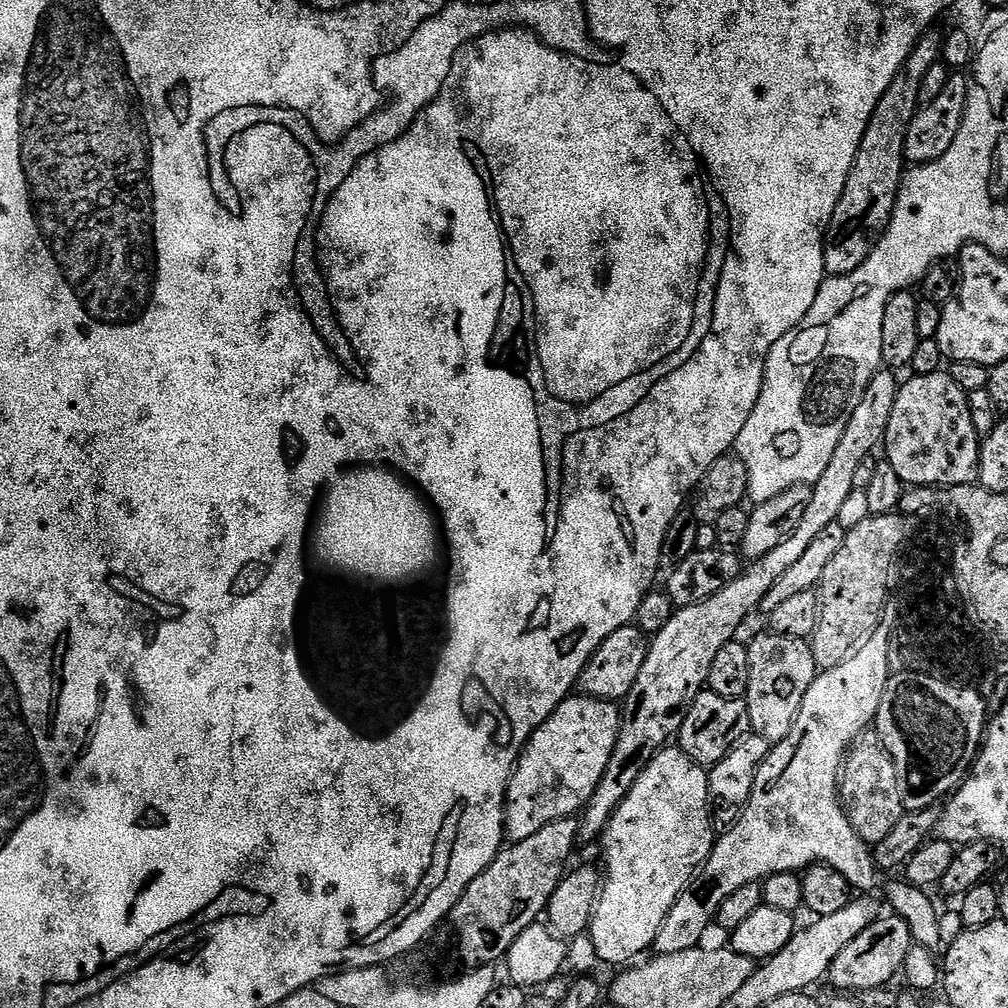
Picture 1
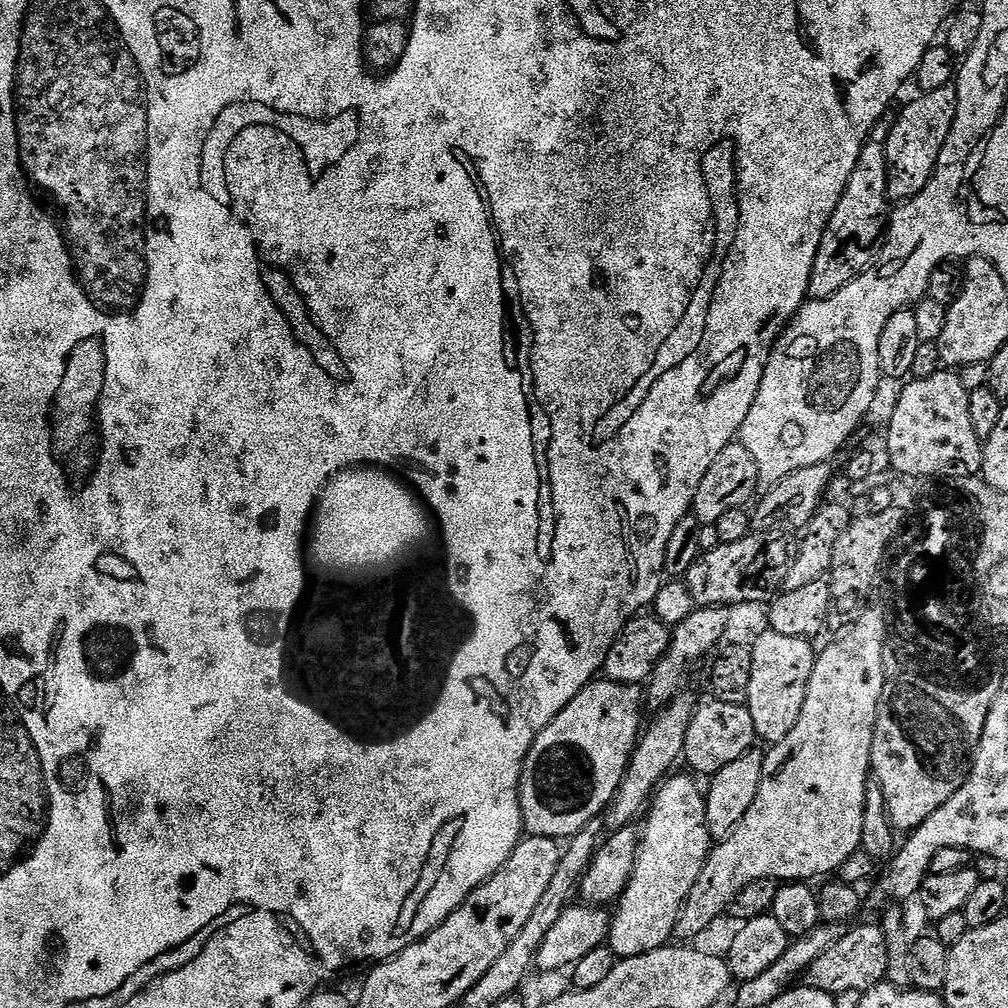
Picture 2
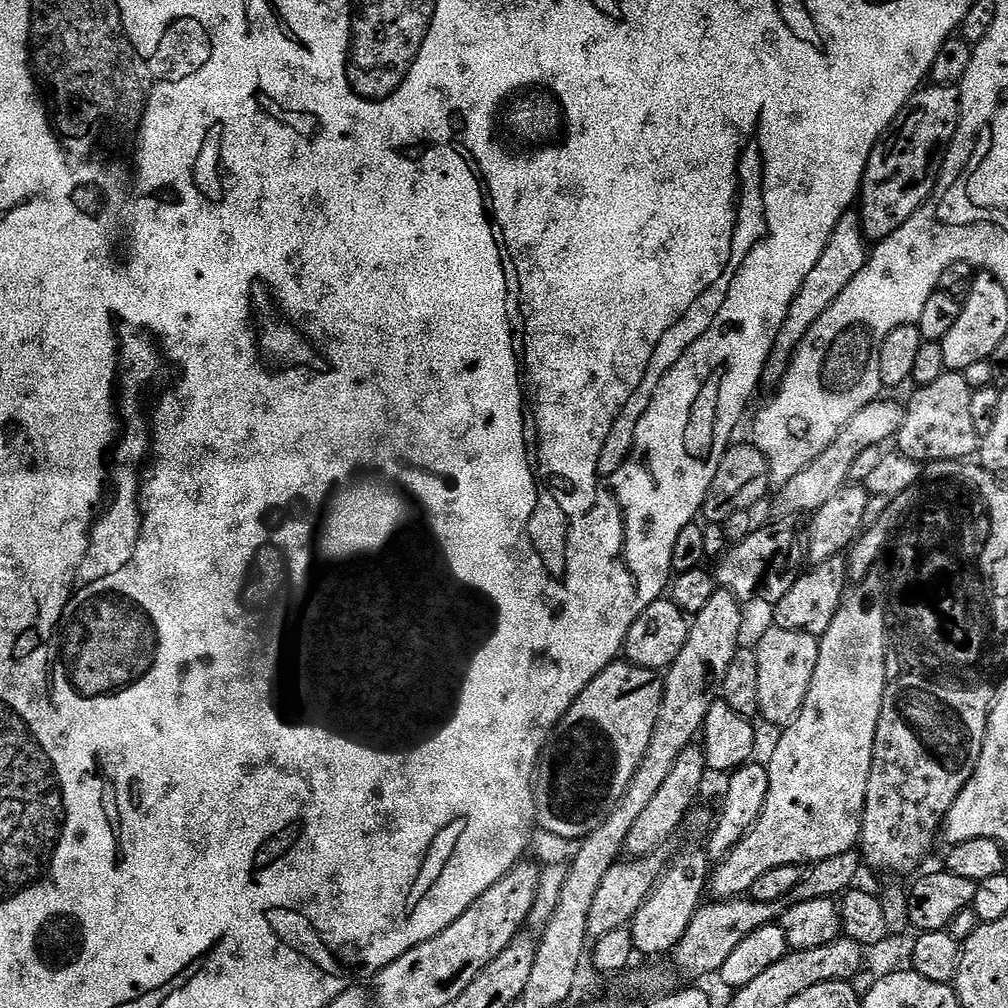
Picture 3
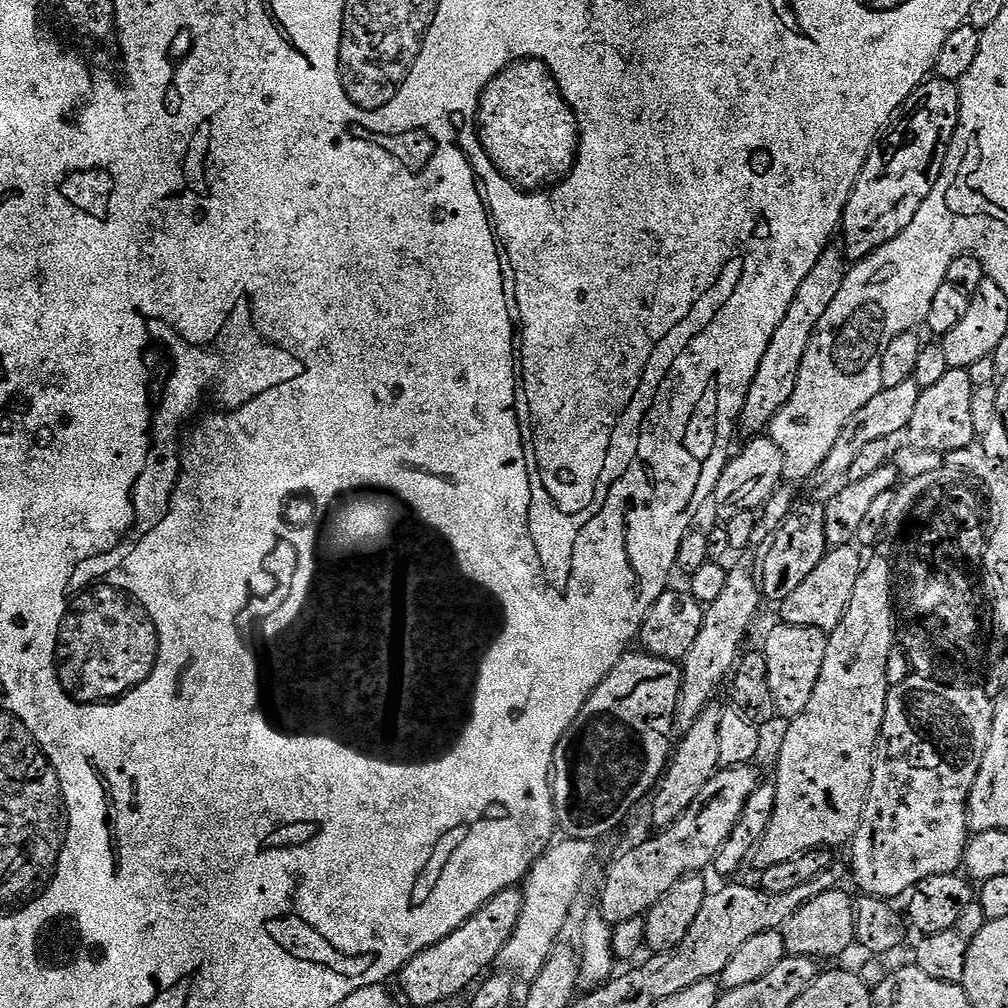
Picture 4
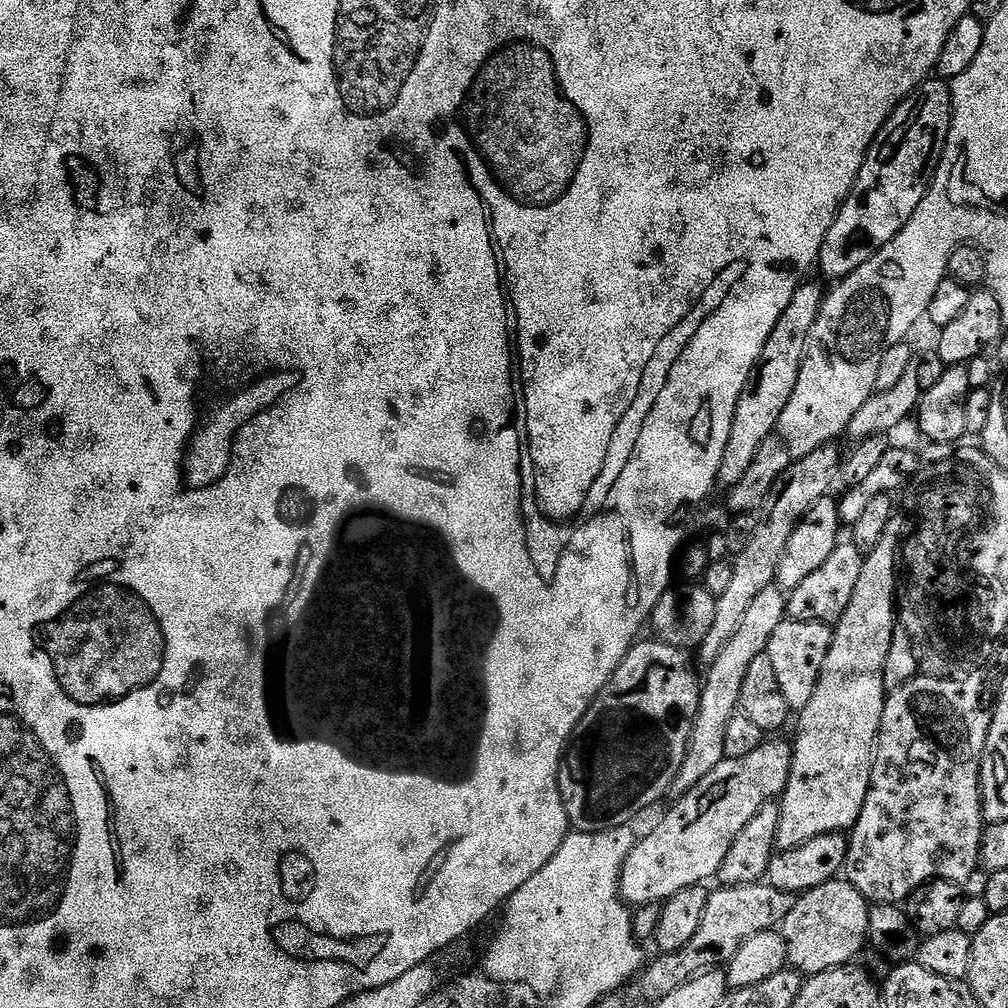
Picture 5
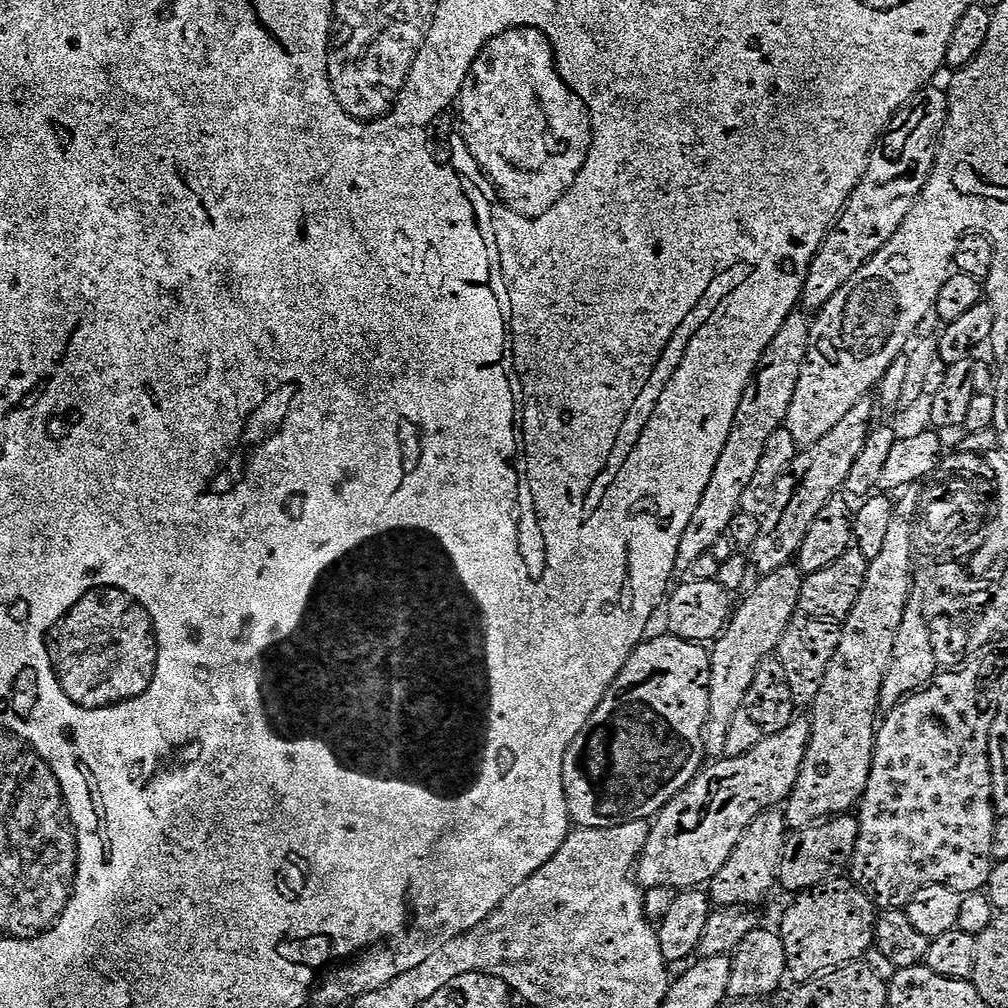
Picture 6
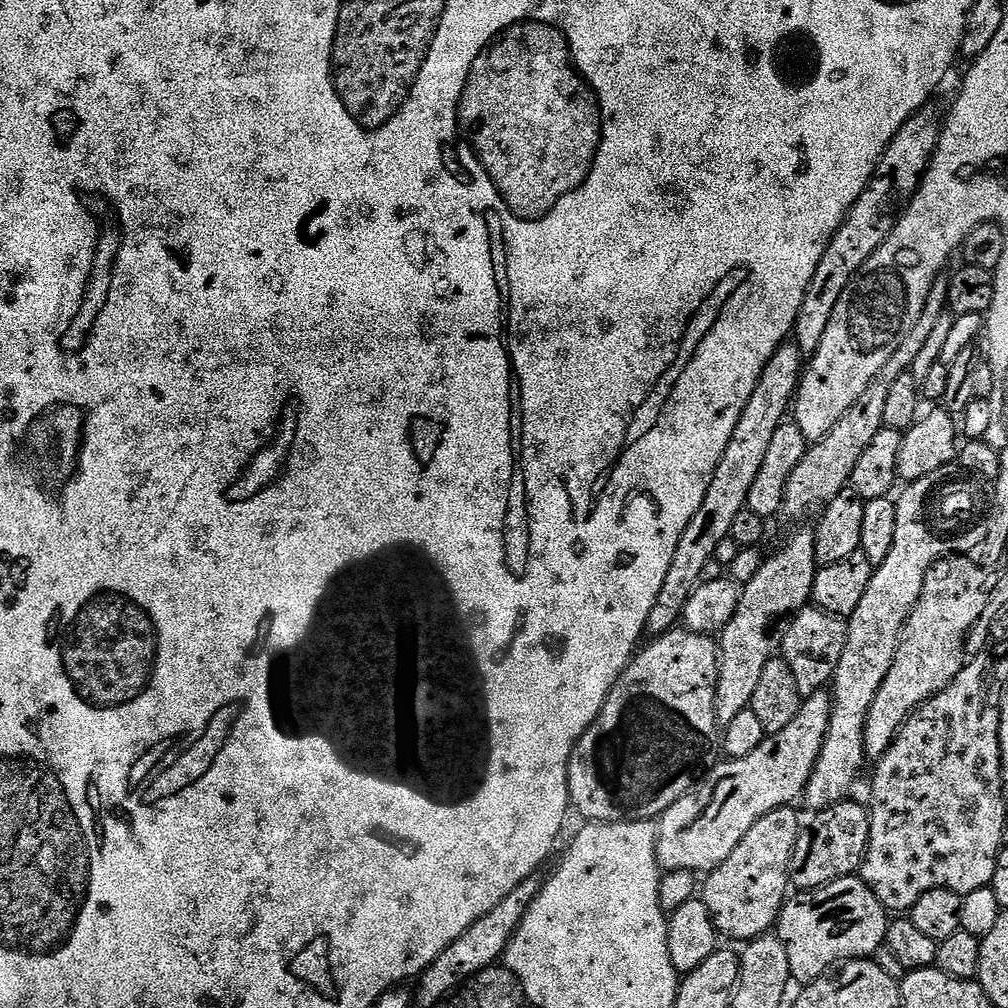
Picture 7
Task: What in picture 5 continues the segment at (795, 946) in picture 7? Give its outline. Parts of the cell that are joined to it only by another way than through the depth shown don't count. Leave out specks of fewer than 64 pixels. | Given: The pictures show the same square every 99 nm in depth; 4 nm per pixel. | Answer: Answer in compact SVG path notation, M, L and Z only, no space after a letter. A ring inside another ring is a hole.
M846 878L831 880L803 893L778 928L786 942L788 964L805 977L851 965L869 943L869 909L869 901Z

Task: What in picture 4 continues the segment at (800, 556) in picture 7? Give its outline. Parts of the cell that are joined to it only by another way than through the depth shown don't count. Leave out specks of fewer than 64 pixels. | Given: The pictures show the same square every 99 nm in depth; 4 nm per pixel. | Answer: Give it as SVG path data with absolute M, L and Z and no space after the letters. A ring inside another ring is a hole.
M713 702L702 710L702 714L679 737L674 751L669 759L667 768L660 778L660 783L654 789L652 800L652 820L656 828L663 830L670 827L691 805L701 793L706 782L714 778L721 771L718 758L718 726L722 722L724 712L719 708L719 703ZM656 796L656 797L655 797Z

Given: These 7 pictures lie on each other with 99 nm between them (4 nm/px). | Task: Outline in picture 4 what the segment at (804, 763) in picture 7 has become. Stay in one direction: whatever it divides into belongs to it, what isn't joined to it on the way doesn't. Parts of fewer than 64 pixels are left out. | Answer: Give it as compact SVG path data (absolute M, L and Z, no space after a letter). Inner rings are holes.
M741 766L739 768L726 768L717 772L710 782L702 788L698 797L685 810L670 827L659 831L656 837L630 849L624 853L610 868L604 888L602 890L601 908L598 909L601 919L609 925L615 926L624 921L639 919L645 915L653 905L657 904L666 892L674 886L684 875L693 875L705 871L706 866L711 867L716 859L716 851L730 838L750 794L762 783L762 776L755 772L755 767Z

